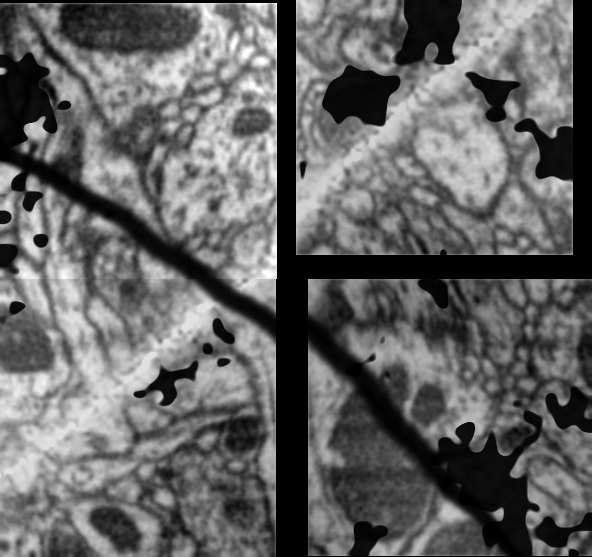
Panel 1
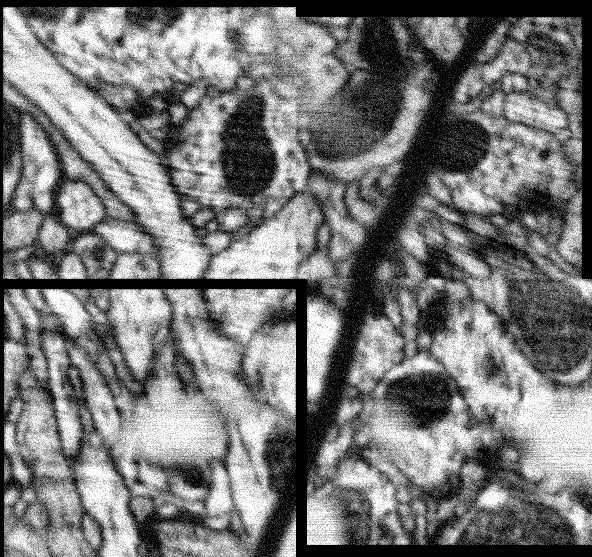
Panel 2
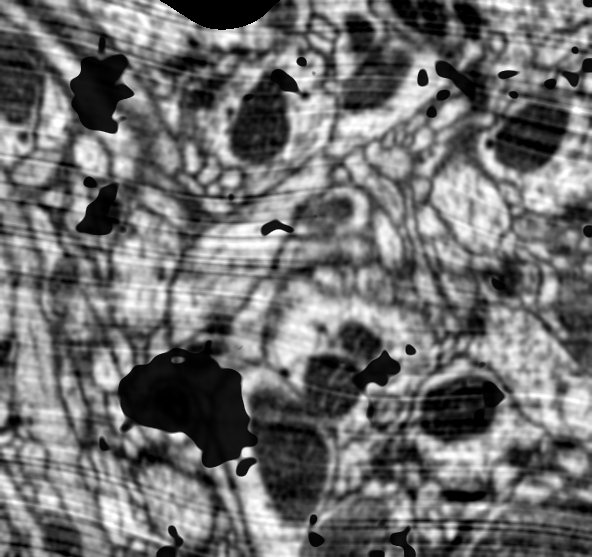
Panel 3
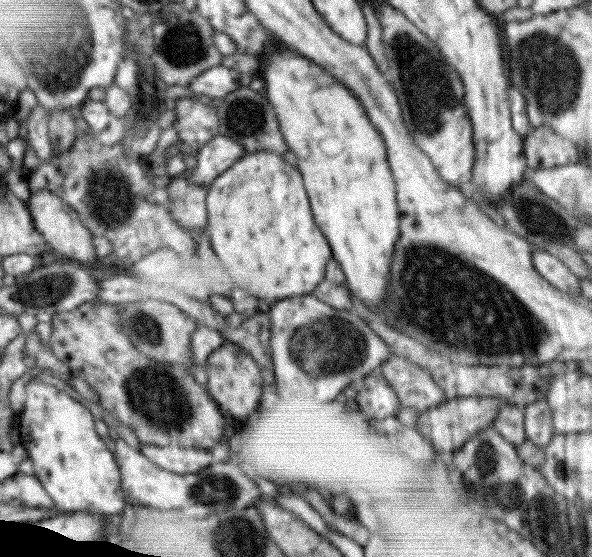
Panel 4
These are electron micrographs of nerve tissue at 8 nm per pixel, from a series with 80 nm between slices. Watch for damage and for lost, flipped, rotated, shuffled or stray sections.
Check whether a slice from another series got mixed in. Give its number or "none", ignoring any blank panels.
4

